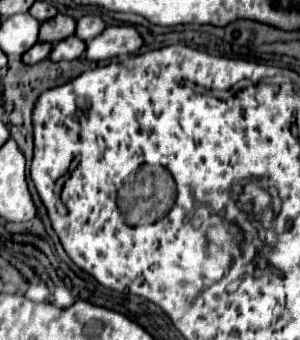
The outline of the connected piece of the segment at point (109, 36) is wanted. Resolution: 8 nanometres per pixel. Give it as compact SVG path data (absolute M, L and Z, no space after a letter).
M111 25L105 27L101 35L87 41L85 59L87 61L105 61L117 55L131 55L143 45L141 35L131 25Z

